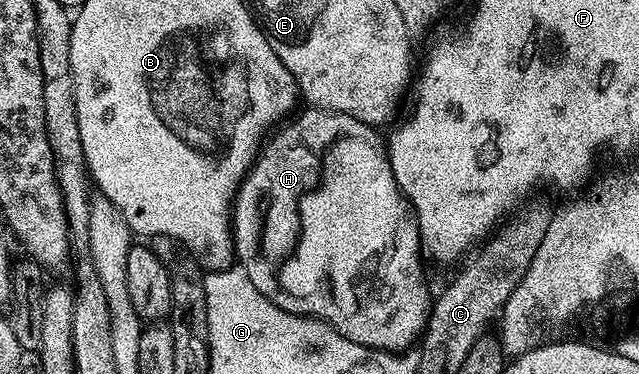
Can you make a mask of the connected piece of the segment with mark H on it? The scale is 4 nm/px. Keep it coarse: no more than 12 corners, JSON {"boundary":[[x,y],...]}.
{"boundary":[[308,108],[232,200],[278,308],[407,351],[434,298],[377,131]]}

